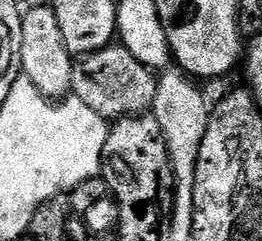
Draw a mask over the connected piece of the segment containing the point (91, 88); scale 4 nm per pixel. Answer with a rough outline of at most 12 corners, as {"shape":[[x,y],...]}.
{"shape":[[123,43],[85,53],[72,93],[106,119],[154,103],[157,74]]}

